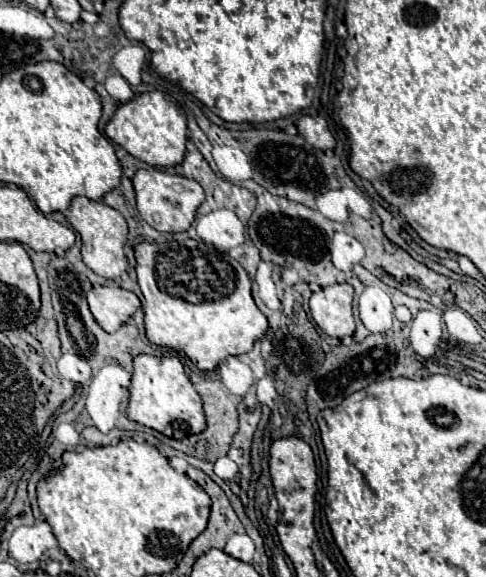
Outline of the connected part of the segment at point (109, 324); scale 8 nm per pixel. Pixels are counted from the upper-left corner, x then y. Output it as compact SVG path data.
M95 285L87 293L87 303L95 321L107 331L117 331L139 307L141 301L135 293L125 291L121 287L103 287Z

